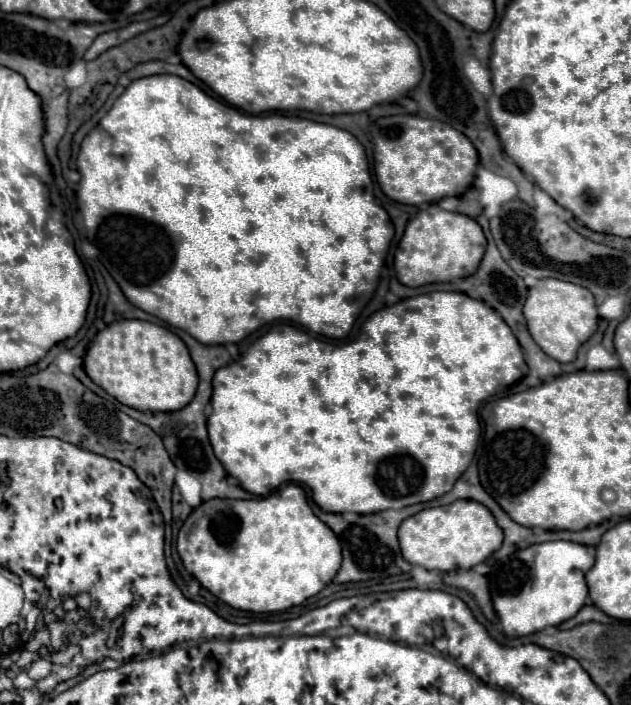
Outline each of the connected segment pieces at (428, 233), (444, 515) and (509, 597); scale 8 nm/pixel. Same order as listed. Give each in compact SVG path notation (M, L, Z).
M430 204L428 210L418 212L408 222L394 256L394 268L398 280L412 288L466 278L478 270L486 252L486 244L486 236L474 218L442 210L438 204Z
M456 500L448 506L426 508L410 518L406 518L398 530L398 540L402 556L410 564L420 564L428 570L470 570L486 562L500 546L504 532L496 524L494 514L480 502Z
M542 542L528 546L526 550L520 550L504 560L500 560L492 574L488 574L490 590L492 590L492 602L494 610L502 622L502 628L508 636L528 636L532 632L538 632L546 626L556 626L568 618L572 618L586 602L588 586L586 586L586 572L594 566L594 554L588 546L578 542Z

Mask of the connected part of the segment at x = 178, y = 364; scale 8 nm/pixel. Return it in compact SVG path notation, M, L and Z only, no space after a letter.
M120 320L98 332L96 342L84 356L84 370L102 390L106 390L118 402L136 410L150 410L150 412L182 410L192 402L198 388L196 366L188 354L186 344L168 328L144 320Z

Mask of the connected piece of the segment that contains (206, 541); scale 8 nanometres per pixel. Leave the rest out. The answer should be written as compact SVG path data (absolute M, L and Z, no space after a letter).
M286 484L262 500L214 498L202 502L180 528L178 554L186 570L216 598L248 612L280 612L298 606L324 590L342 566L342 548L336 534L314 516L306 492L296 484Z

